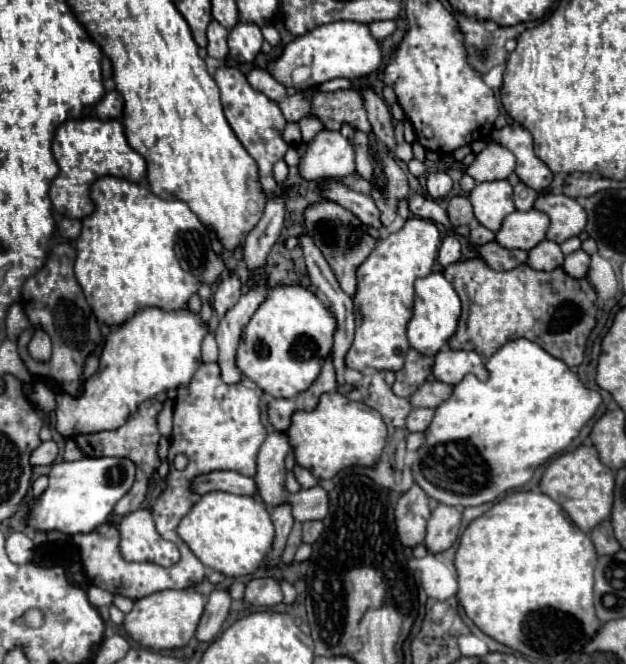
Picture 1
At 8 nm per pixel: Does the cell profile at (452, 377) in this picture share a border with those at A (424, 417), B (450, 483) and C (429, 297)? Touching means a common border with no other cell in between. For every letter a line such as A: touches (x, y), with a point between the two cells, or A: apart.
A: apart
B: touches (475, 375)
C: touches (439, 349)

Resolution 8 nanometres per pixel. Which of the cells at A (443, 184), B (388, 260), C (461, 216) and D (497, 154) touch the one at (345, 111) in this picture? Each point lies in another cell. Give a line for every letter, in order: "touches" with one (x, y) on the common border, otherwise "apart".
A: apart
B: apart
C: apart
D: apart

